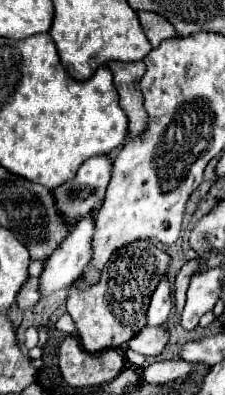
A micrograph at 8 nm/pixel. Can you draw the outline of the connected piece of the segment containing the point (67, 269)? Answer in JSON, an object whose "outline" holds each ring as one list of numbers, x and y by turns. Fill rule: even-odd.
{"outline":[[89,213,89,217,83,217,77,225,73,225,73,229,61,241,57,251,53,251,39,279,41,297,47,297,57,289,69,287,73,279,77,279,83,273,85,265,93,255,93,235,95,235,93,223,95,215]]}

